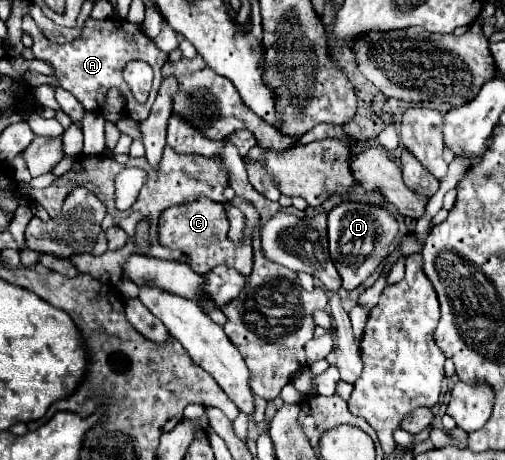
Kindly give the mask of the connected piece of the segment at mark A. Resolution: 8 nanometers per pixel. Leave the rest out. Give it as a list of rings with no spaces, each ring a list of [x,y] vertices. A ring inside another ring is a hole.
[[[23,16],[23,32],[29,32],[33,36],[33,54],[35,58],[47,60],[55,66],[55,76],[61,82],[61,88],[69,90],[81,104],[85,110],[89,112],[103,112],[105,110],[105,98],[107,98],[107,90],[117,88],[123,96],[125,102],[125,116],[133,118],[135,122],[143,122],[149,116],[149,110],[155,102],[157,92],[162,80],[161,69],[163,64],[167,62],[167,52],[155,48],[155,42],[151,38],[145,36],[141,24],[133,24],[127,22],[123,18],[105,18],[105,20],[95,20],[95,18],[87,18],[83,24],[83,30],[77,40],[67,42],[67,44],[55,44],[51,40],[47,40],[47,36],[39,30],[39,26],[35,24],[35,20],[31,16]],[[127,60],[143,60],[149,62],[154,72],[154,80],[149,93],[149,98],[145,104],[137,104],[135,98],[131,96],[127,84],[123,84],[121,80],[121,70],[123,64],[127,64]],[[103,90],[103,108],[97,108],[97,96]]]

